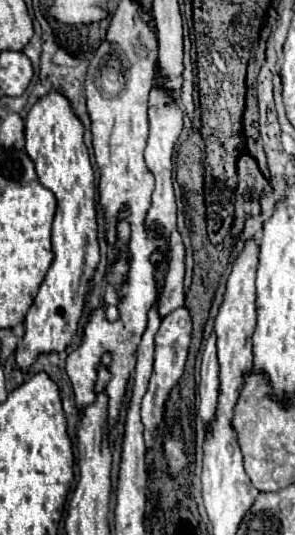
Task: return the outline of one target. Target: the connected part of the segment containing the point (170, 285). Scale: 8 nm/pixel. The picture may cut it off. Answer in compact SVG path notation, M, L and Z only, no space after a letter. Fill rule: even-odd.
M171 244L169 246L169 272L165 278L165 288L159 300L161 316L167 316L175 308L185 304L183 292L183 278L185 278L185 246Z

